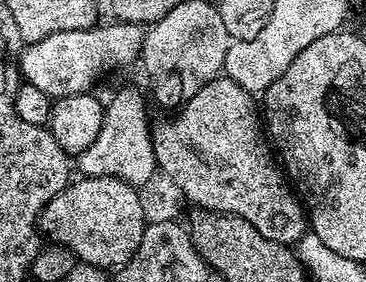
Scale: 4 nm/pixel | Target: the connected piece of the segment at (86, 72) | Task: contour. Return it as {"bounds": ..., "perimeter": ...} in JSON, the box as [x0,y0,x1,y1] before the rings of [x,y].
{"bounds":[19,21,145,99],"perimeter":[[[117,21],[113,25],[98,23],[91,29],[59,31],[24,46],[19,60],[19,73],[28,84],[39,87],[43,95],[54,99],[90,92],[97,77],[112,69],[121,69],[138,60],[143,47],[145,29],[135,23]]]}

